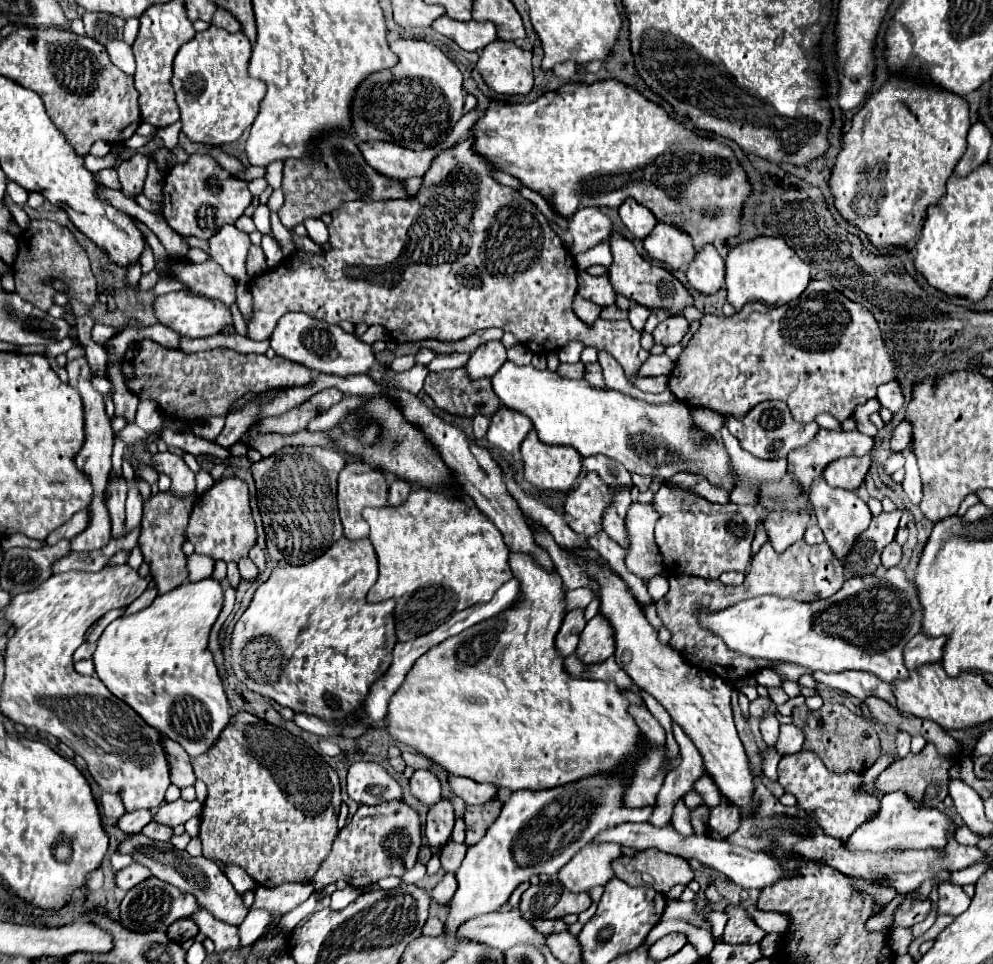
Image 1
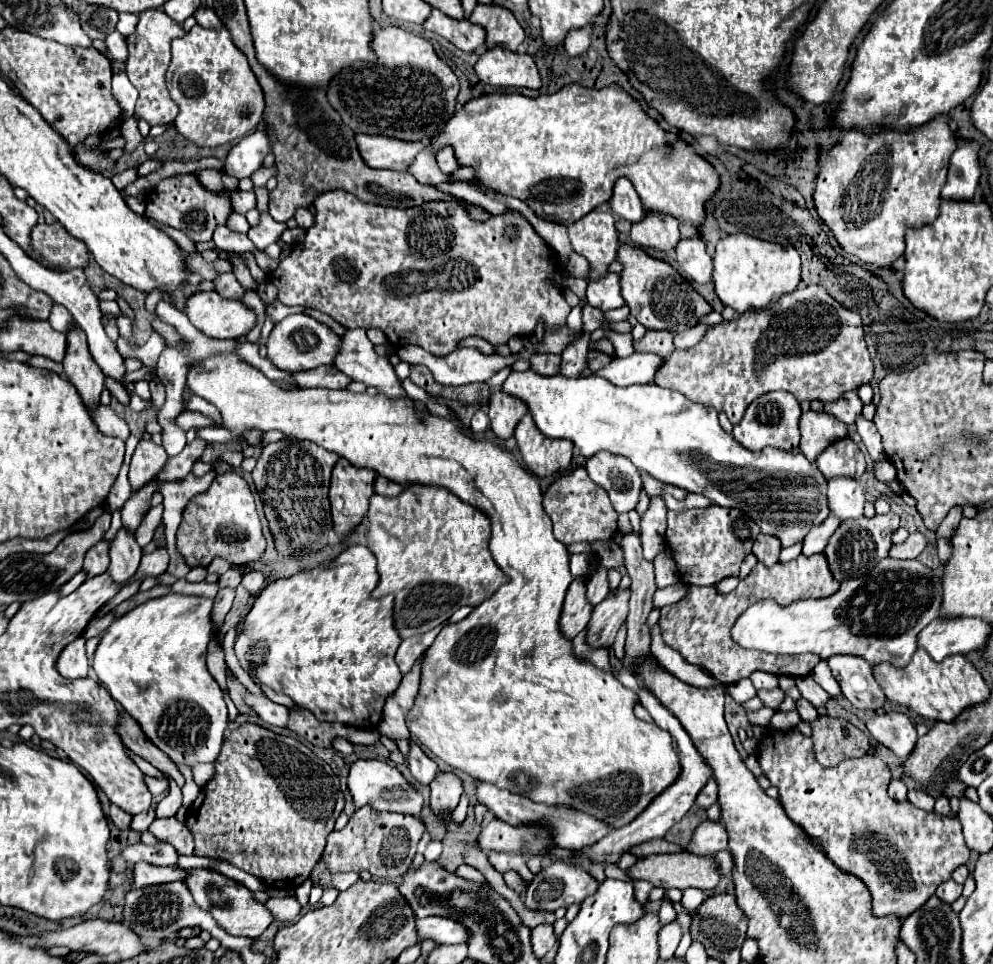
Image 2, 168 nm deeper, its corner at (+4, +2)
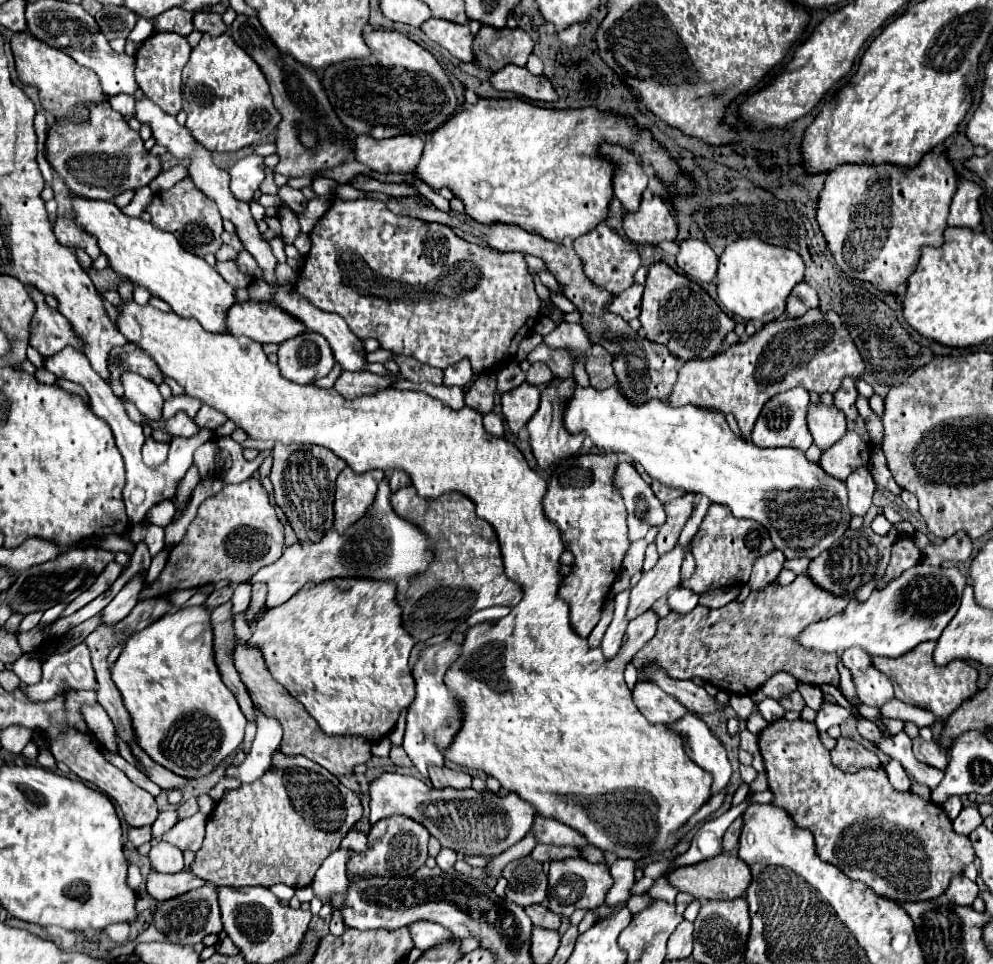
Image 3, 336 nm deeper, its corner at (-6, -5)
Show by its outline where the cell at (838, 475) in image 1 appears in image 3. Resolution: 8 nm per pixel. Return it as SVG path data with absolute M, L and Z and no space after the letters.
M846 431L846 435L840 441L836 441L836 445L822 451L820 457L820 467L840 481L846 481L846 477L854 469L868 467L868 463L870 463L870 445L862 441L854 431Z

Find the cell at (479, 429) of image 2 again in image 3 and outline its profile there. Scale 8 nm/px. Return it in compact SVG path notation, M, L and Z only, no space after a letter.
M486 415L484 417L484 429L492 435L504 435L504 421L500 415Z

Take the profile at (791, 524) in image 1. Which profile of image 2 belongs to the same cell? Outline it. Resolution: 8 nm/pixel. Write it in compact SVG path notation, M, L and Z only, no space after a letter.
M758 534L758 538L754 540L754 548L752 548L756 558L764 562L766 566L772 566L778 562L780 550L782 550L782 544L772 534Z

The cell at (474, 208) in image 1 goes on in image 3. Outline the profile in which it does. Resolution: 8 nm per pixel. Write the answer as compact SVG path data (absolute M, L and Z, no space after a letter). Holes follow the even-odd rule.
M334 197L334 201L330 203L330 209L324 213L322 221L318 221L310 233L310 241L312 241L312 249L310 253L306 255L306 263L304 263L304 273L300 269L298 273L298 279L296 279L296 291L300 295L306 295L310 299L312 305L316 305L318 309L326 309L330 313L338 313L340 317L346 319L350 331L356 335L356 337L372 337L380 343L382 349L388 349L396 355L410 355L422 363L428 363L432 367L438 367L438 369L446 369L462 359L470 359L472 361L472 371L476 375L482 375L482 373L488 373L488 369L494 369L496 365L502 365L510 359L514 359L514 353L520 345L520 341L526 337L526 333L534 327L534 321L538 319L540 315L540 299L534 291L534 281L532 281L532 275L528 273L528 267L526 267L526 261L524 261L524 255L522 253L500 253L496 249L484 249L480 245L474 245L474 243L468 243L460 237L454 235L454 231L448 227L448 225L438 225L438 223L428 223L428 221L420 221L420 219L412 219L412 217L404 217L404 215L396 215L392 213L382 201L376 201L376 199L340 199L340 197ZM384 225L392 225L394 227L394 235L384 241L380 237L382 233L382 227Z

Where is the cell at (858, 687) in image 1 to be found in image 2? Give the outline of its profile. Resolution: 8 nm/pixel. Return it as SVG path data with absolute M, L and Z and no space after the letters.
M832 656L828 660L832 676L842 688L842 694L852 702L854 708L878 710L884 706L886 696L874 680L872 666L858 656Z

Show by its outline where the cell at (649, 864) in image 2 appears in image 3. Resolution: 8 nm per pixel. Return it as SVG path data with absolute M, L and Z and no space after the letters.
M720 853L718 857L700 861L696 865L680 867L680 869L672 871L668 879L678 891L684 891L684 893L718 893L718 895L694 895L694 897L700 897L700 901L706 901L706 899L736 899L736 897L742 897L744 891L748 889L750 881L752 881L752 875L750 875L748 865L744 861L740 861L740 857Z

